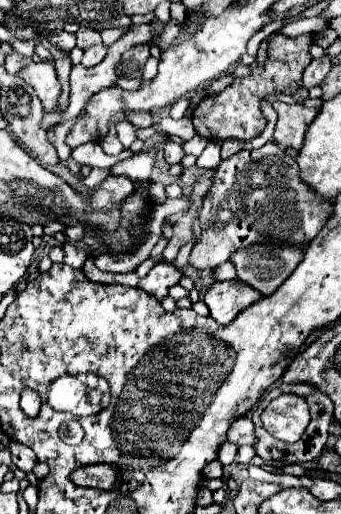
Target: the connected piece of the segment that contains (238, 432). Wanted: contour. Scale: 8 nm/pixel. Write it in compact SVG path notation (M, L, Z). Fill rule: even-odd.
M242 416L242 420L234 420L234 424L230 426L228 432L228 442L236 444L236 446L244 446L244 444L254 444L256 434L254 434L254 424L248 416Z

